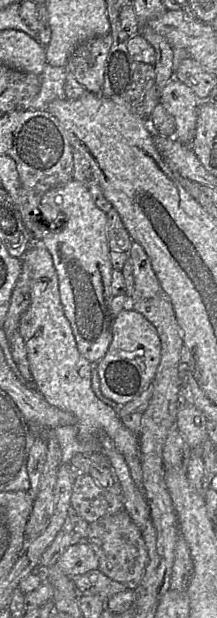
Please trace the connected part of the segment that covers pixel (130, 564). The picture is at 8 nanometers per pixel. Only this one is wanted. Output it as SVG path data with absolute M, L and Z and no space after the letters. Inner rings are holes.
M125 509L98 519L89 526L87 543L98 557L98 569L130 589L136 589L146 573L149 562L148 550L142 530L133 522Z

